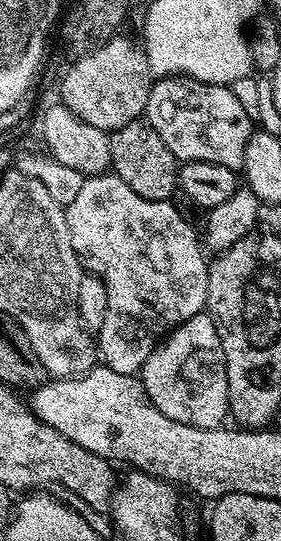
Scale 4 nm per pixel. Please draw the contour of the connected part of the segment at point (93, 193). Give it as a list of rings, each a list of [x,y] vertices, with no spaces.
[[[111,171],[83,180],[73,203],[65,210],[70,242],[80,265],[88,274],[99,277],[107,288],[108,307],[97,330],[98,356],[106,368],[121,375],[138,374],[145,359],[171,330],[206,310],[209,261],[203,258],[204,246],[175,203],[145,199]]]

